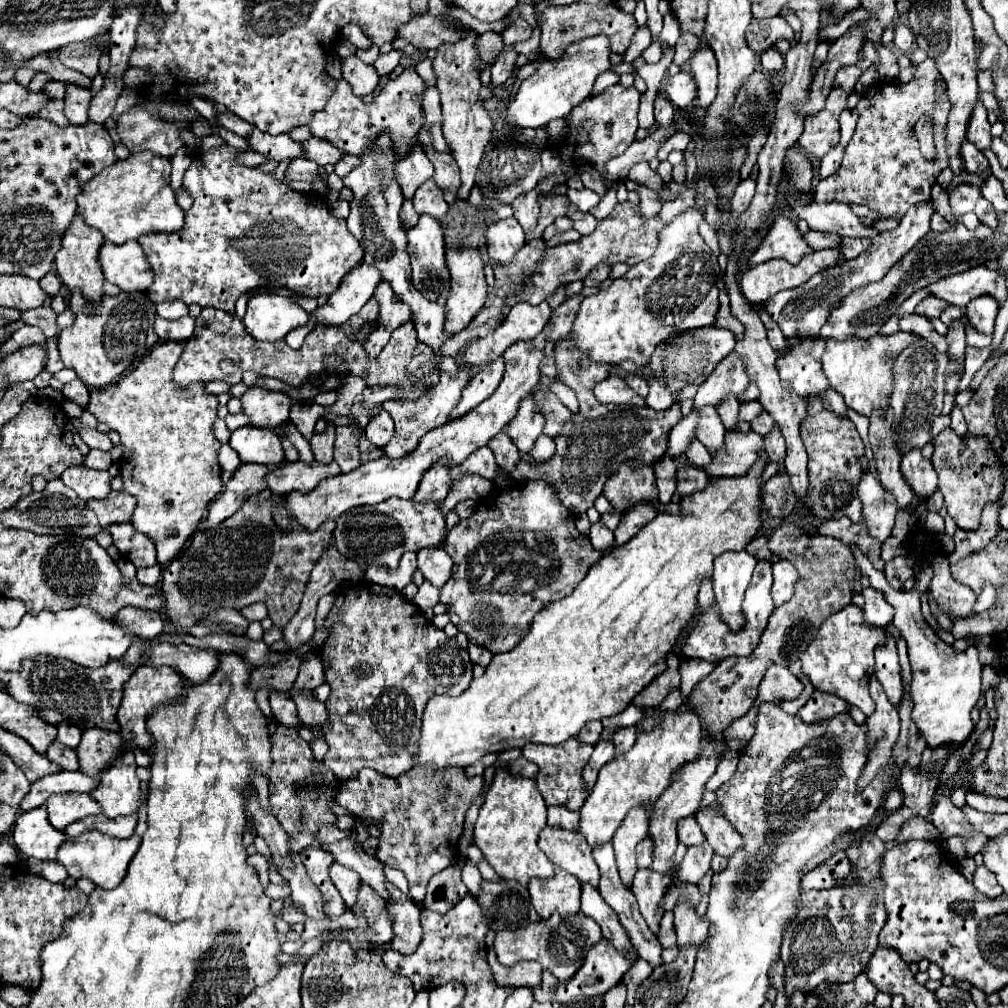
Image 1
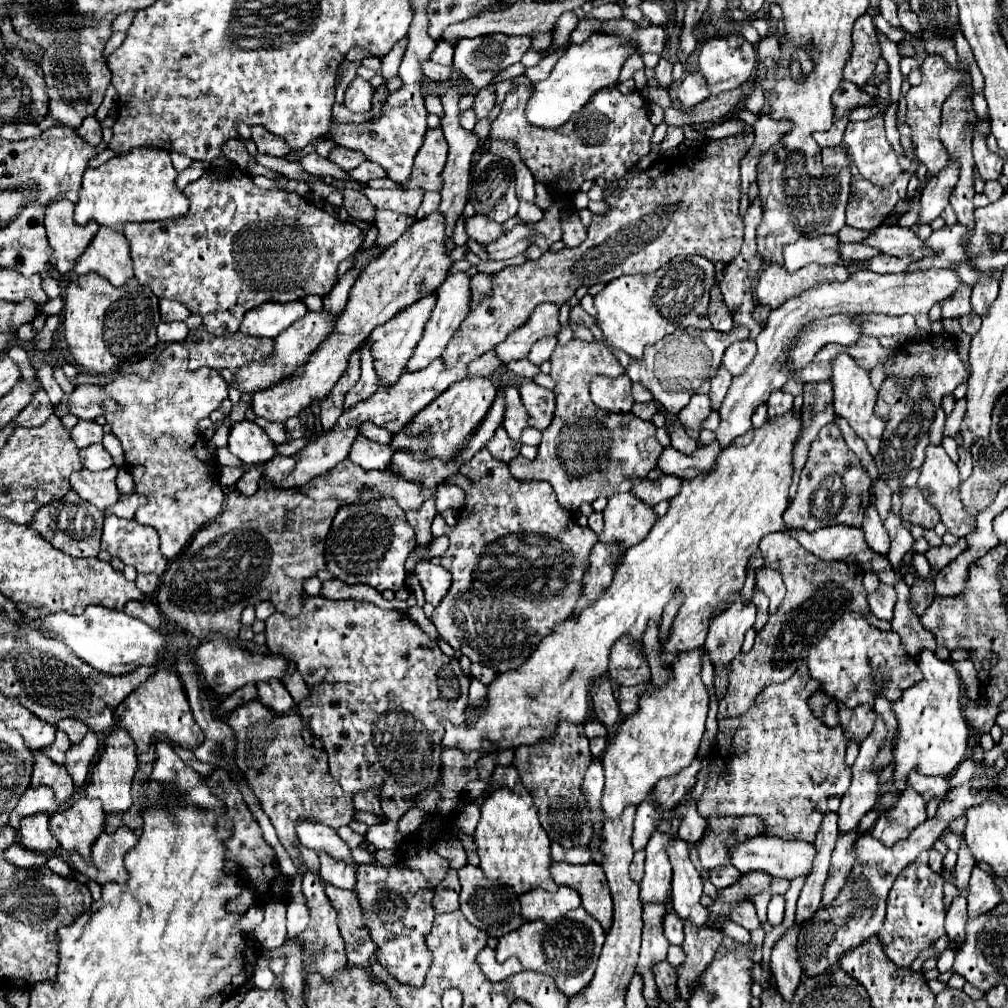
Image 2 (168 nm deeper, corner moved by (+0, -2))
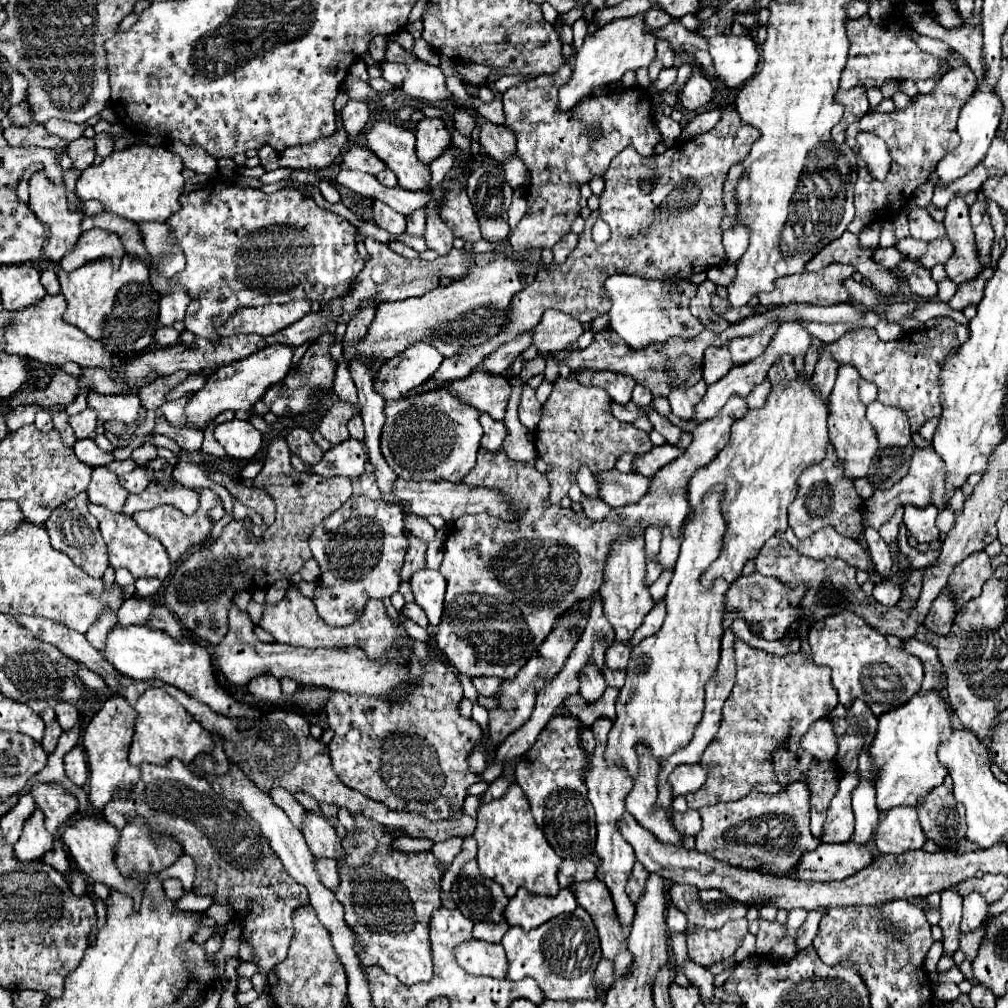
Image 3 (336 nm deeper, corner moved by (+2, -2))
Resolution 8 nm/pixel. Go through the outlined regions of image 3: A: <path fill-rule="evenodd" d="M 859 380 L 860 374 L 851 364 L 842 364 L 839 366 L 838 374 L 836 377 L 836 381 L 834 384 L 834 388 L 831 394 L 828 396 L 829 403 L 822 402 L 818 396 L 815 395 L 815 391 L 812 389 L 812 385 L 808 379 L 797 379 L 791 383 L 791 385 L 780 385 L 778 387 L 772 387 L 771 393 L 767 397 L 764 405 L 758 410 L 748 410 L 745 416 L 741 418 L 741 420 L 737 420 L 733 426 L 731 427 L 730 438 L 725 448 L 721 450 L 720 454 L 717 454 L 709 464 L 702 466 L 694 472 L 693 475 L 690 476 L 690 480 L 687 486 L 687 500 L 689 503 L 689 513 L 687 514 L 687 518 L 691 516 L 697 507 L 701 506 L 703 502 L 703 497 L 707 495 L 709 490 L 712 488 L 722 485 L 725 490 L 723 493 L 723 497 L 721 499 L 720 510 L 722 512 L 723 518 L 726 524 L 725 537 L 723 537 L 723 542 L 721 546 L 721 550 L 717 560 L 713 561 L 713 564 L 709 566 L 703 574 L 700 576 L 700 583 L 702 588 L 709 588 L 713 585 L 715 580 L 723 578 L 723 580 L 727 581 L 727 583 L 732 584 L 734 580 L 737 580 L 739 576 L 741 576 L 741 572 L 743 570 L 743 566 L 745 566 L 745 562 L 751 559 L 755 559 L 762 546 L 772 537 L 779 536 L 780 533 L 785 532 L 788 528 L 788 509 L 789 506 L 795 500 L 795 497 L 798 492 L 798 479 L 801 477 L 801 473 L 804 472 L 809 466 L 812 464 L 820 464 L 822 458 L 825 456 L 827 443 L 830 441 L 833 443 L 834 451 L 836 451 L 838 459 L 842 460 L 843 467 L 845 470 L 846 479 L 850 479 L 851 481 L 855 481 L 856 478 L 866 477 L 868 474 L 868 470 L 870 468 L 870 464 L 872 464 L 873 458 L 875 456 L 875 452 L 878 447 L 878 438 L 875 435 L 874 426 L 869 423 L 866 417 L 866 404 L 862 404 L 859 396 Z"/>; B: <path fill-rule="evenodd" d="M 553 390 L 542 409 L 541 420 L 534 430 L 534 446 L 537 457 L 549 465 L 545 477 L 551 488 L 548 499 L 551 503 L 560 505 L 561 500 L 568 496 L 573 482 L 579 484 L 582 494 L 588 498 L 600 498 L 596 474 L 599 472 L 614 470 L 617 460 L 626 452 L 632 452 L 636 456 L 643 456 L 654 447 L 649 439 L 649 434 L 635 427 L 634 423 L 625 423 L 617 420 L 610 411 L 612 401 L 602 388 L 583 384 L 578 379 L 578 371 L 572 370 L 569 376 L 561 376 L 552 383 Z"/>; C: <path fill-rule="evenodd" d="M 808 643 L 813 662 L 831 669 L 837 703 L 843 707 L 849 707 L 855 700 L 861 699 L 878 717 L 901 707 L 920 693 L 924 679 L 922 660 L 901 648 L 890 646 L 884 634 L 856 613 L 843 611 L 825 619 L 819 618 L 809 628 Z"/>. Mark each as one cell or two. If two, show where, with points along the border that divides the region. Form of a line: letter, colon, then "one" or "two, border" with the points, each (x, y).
A: two, border (828, 403), (827, 434), (830, 440)
B: two, border (595, 475), (586, 466), (583, 466), (576, 473), (576, 481)
C: one

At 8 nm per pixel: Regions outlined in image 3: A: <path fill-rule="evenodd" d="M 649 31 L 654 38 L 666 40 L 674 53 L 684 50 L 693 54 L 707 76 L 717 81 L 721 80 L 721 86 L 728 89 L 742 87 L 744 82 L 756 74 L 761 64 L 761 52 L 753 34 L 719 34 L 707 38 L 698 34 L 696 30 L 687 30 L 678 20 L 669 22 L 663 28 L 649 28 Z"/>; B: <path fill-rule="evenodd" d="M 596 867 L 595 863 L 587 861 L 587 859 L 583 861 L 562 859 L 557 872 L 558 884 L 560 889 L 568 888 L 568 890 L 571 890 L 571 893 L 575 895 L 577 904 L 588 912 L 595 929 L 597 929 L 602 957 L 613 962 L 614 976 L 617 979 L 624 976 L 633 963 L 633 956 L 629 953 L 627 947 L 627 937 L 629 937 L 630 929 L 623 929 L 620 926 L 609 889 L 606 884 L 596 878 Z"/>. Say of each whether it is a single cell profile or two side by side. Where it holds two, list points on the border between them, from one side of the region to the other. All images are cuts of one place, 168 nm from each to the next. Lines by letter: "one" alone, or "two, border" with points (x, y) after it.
A: two, border (708, 38), (707, 50), (710, 55), (715, 78)
B: two, border (595, 878), (576, 880), (568, 887)

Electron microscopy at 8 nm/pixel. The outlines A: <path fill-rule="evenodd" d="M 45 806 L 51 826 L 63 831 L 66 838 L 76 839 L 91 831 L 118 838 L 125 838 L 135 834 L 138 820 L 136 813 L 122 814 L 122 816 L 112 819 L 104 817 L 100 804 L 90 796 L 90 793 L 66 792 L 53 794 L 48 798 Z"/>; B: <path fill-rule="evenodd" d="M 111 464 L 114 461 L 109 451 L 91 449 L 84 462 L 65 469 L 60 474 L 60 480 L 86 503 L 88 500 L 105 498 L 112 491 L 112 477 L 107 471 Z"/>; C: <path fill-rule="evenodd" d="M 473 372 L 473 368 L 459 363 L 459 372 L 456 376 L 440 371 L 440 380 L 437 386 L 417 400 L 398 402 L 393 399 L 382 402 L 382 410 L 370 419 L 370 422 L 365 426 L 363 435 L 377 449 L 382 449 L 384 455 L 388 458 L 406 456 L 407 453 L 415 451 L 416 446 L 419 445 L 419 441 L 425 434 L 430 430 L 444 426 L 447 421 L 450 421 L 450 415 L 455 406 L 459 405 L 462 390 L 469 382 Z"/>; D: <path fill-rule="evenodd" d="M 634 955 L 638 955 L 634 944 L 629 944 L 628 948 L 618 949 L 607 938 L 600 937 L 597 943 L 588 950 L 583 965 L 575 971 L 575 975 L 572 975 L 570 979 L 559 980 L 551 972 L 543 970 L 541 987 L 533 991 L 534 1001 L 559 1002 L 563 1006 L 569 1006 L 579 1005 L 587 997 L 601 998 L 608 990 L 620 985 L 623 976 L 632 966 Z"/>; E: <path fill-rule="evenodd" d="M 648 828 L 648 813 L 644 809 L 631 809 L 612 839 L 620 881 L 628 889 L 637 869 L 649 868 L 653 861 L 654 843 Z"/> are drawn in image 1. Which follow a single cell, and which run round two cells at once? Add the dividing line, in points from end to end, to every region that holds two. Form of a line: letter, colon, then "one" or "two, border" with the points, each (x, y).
A: two, border (101, 813), (87, 815), (75, 820), (61, 830)
B: two, border (82, 464), (93, 469), (106, 471)
C: two, border (382, 409), (392, 417), (394, 431), (390, 440), (381, 448)
D: one
E: two, border (649, 835), (635, 847), (635, 861), (638, 868)

